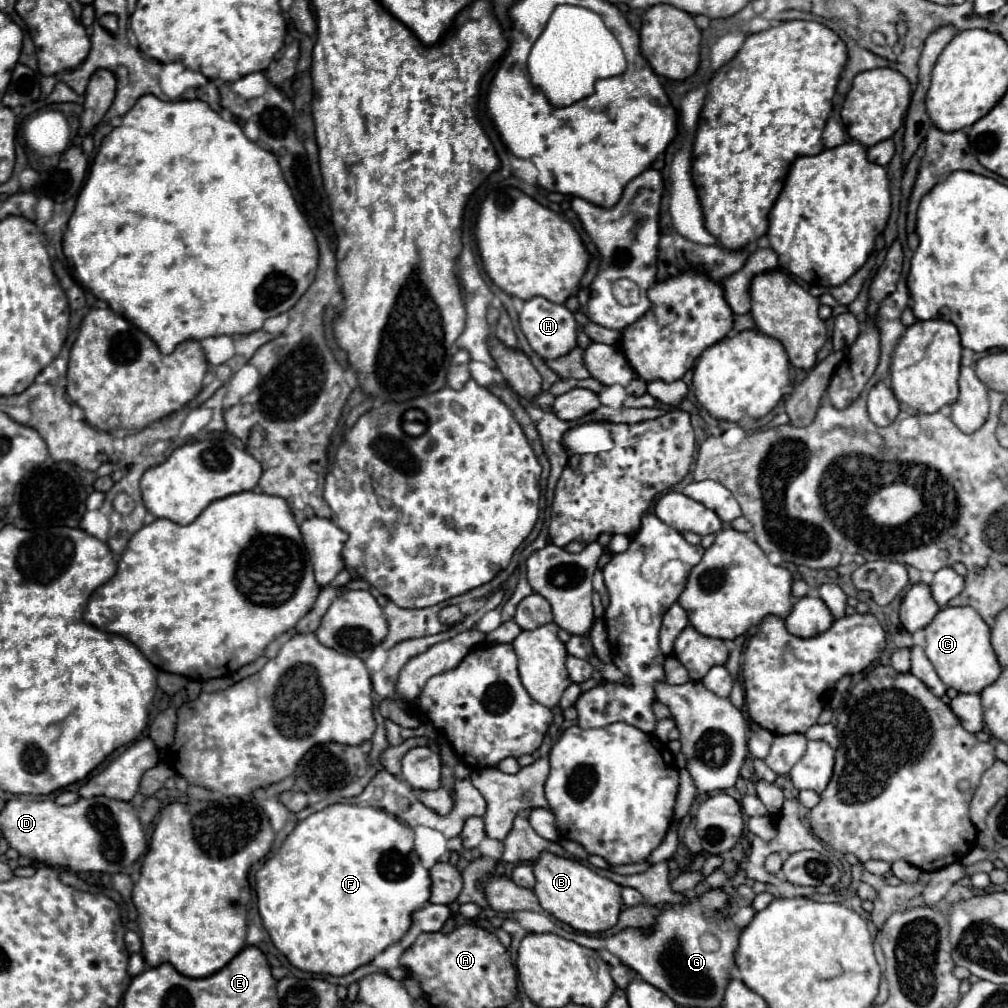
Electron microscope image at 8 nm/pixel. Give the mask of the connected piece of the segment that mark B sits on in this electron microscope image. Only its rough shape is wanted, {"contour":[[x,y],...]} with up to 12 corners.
{"contour":[[542,853],[534,893],[582,933],[616,925],[622,887]]}

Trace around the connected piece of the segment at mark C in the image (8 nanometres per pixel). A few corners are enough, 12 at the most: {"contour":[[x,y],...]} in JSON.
{"contour":[[944,607],[924,651],[946,687],[980,693],[1000,677],[990,627]]}

